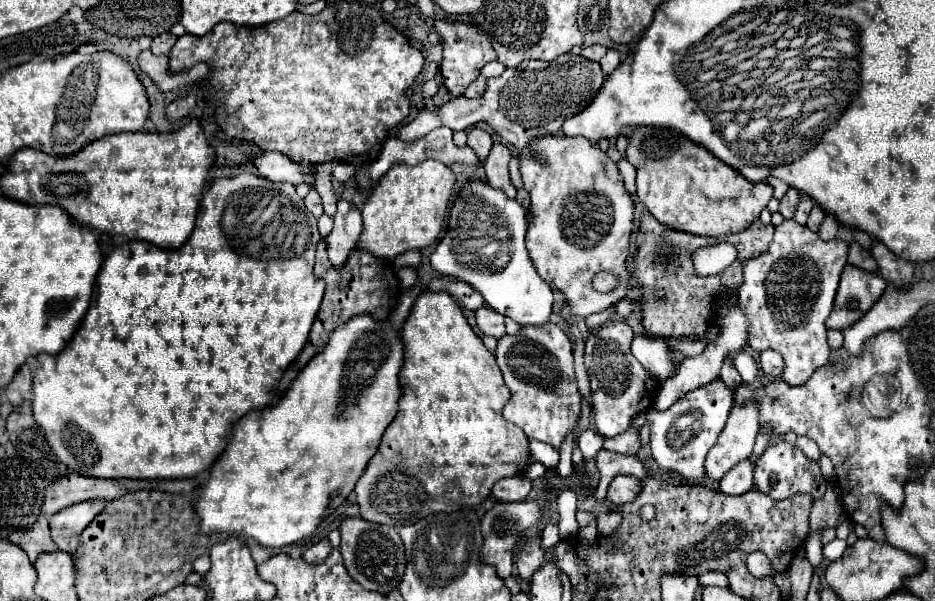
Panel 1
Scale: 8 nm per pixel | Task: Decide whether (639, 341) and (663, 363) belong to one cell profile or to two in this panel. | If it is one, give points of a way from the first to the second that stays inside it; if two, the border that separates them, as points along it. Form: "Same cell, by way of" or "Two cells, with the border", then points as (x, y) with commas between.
Same cell, by way of (652, 354)

